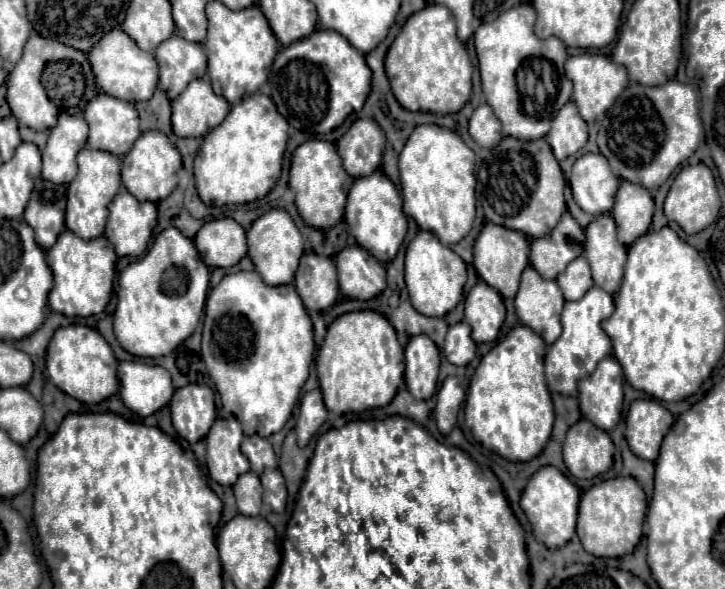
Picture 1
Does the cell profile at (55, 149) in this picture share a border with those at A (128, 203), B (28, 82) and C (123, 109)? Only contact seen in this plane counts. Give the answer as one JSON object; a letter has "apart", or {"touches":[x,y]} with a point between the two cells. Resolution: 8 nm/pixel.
{"A":"apart","B":{"touches":[56,122]},"C":{"touches":[88,128]}}

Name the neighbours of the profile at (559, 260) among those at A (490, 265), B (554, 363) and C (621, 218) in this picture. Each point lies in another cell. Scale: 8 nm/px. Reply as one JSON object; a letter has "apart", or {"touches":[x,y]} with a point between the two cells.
{"A":{"touches":[528,252]},"B":"apart","C":"apart"}

